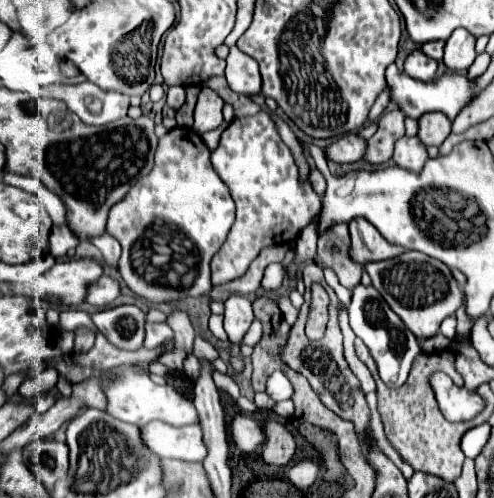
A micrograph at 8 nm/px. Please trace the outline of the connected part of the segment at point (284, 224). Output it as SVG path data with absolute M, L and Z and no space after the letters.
M260 111L252 117L234 119L222 133L220 145L212 151L212 165L220 179L230 187L236 203L236 221L220 251L212 257L212 285L242 277L248 265L266 245L288 245L320 213L322 199L310 181L300 181L296 159L282 143L270 115Z

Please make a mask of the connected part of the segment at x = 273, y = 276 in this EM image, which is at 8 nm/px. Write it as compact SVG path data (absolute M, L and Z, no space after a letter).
M270 263L264 271L264 277L262 277L262 291L264 293L274 293L282 287L282 279L284 279L284 267L282 263Z

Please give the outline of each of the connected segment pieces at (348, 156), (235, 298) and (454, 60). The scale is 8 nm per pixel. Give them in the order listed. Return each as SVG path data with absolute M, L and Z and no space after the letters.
M348 133L326 149L326 157L336 163L354 163L366 155L366 147L366 139L362 139L358 133Z
M230 295L230 299L224 305L224 329L228 333L228 339L234 345L242 345L242 339L254 321L252 303L242 295Z
M456 29L452 37L446 41L444 49L444 63L452 71L466 71L476 59L476 39L474 35L466 33L466 29Z

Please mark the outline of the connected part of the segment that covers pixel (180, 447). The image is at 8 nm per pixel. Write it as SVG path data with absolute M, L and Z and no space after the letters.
M152 421L142 427L142 439L160 457L202 463L208 455L200 425L170 427L162 421Z

